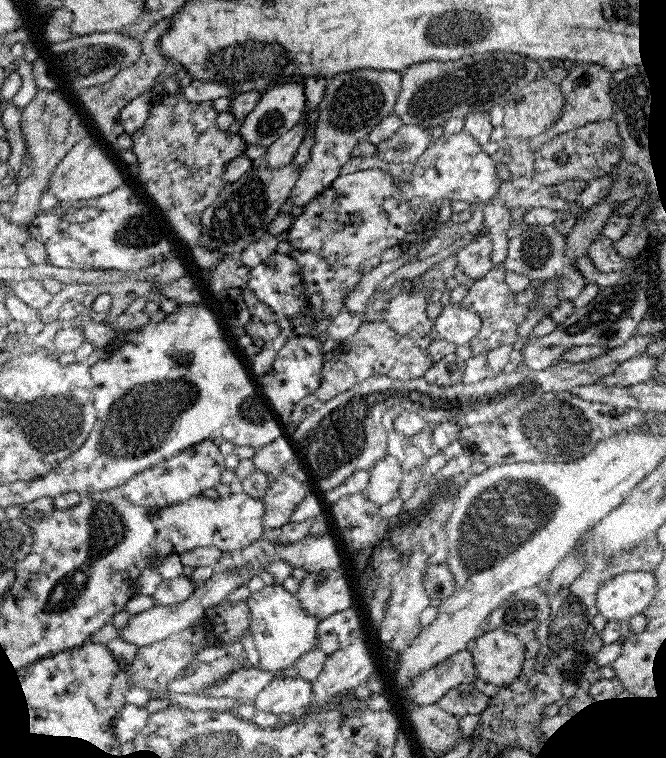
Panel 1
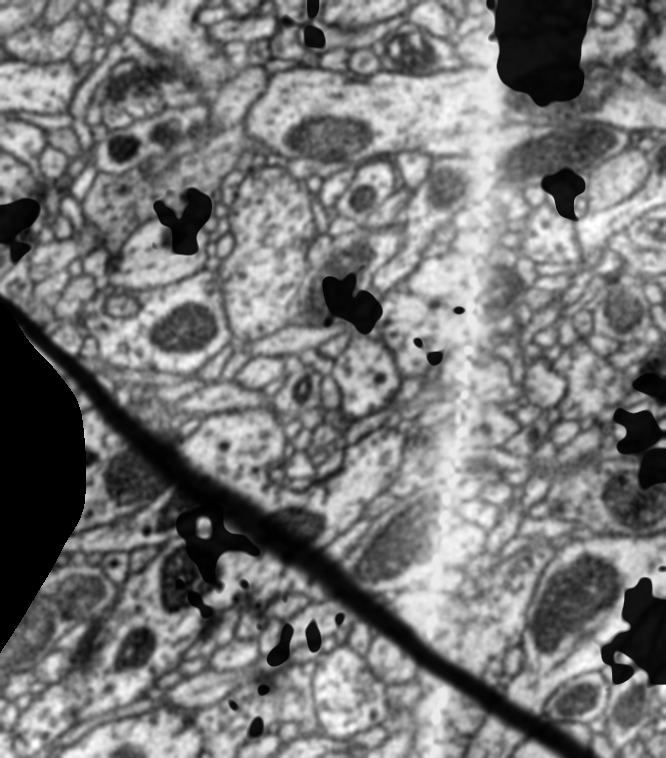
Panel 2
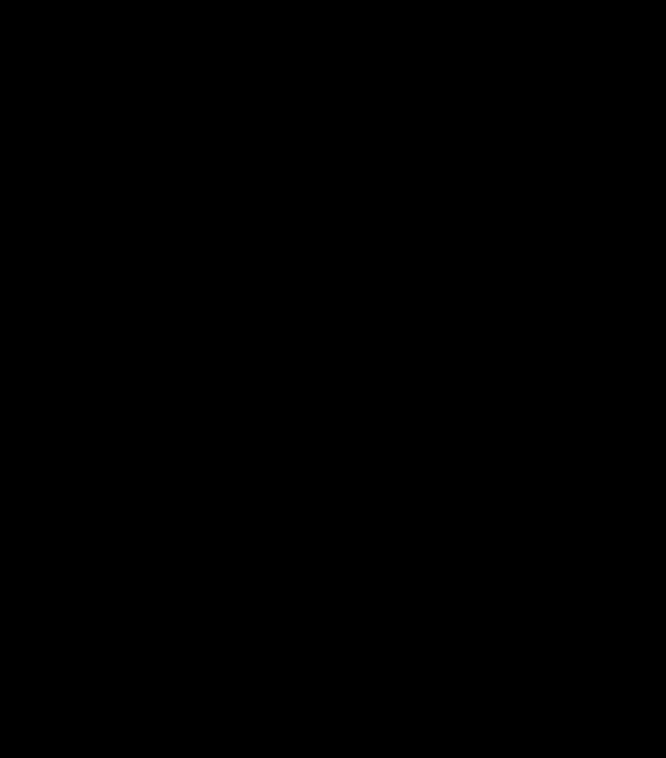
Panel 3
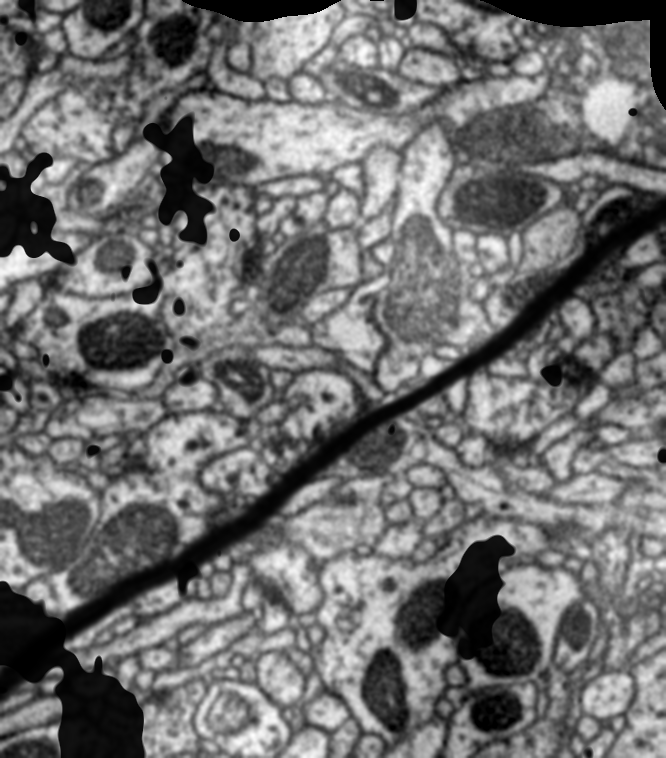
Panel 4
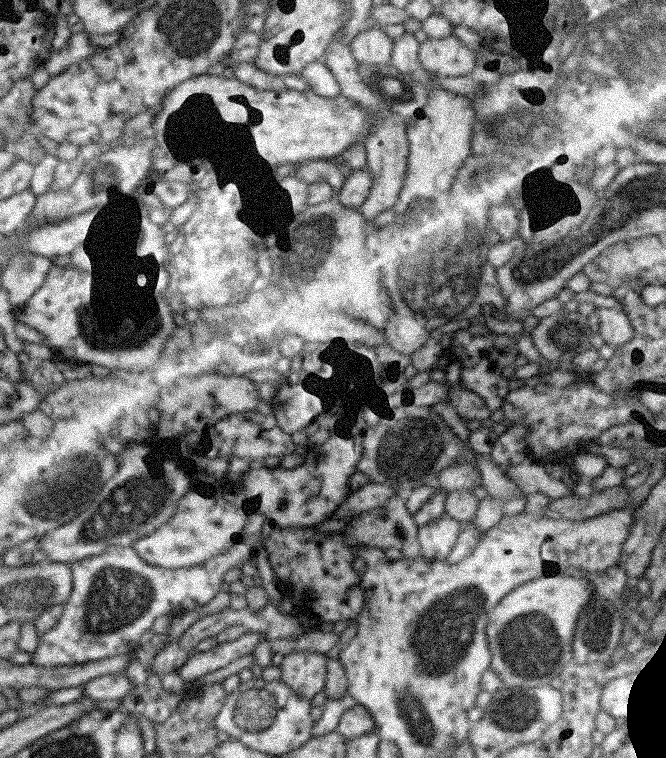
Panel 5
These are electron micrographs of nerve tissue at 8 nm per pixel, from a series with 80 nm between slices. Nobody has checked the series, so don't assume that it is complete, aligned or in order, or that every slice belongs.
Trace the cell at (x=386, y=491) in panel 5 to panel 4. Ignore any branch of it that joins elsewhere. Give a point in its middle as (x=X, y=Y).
(x=309, y=492)

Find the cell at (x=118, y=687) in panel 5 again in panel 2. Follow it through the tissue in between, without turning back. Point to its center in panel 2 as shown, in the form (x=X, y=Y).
(x=236, y=656)

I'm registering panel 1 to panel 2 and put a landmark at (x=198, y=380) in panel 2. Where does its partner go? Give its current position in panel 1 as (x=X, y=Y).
(x=154, y=275)

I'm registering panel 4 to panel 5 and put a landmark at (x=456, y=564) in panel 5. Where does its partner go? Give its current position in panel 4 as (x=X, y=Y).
(x=424, y=560)

